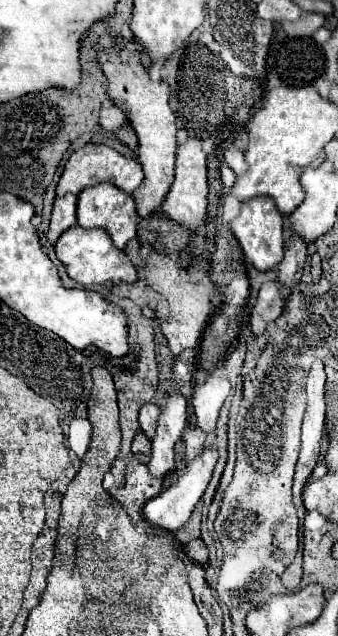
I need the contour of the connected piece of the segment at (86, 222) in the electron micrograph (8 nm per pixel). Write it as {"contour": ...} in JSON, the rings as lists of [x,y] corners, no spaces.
{"contour":[[[99,183],[99,185],[89,187],[83,193],[79,193],[77,219],[79,219],[81,227],[103,227],[105,231],[109,231],[109,235],[113,237],[113,243],[119,249],[123,249],[127,245],[127,241],[137,235],[137,223],[139,223],[139,215],[137,215],[133,197],[129,193],[123,193],[121,189],[117,189],[113,183]]]}

